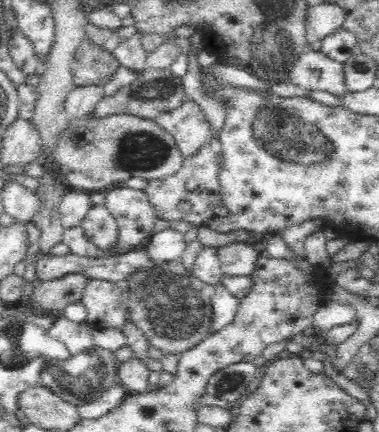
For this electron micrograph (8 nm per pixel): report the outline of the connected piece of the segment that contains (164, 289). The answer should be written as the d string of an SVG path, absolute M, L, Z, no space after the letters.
M153 262L149 268L139 268L120 284L119 305L145 335L149 345L164 354L186 352L211 335L212 296L216 287L196 278L185 262Z

